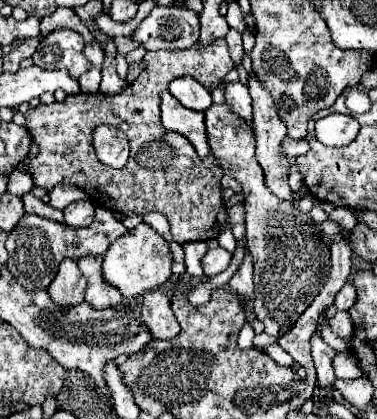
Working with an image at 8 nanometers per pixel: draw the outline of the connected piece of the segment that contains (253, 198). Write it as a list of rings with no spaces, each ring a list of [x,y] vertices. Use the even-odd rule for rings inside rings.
[[[212,104],[206,112],[208,146],[224,174],[234,176],[244,188],[246,248],[254,258],[254,314],[264,322],[264,332],[280,338],[318,296],[330,276],[330,242],[310,214],[296,208],[296,200],[278,200],[264,184],[264,174],[254,158],[254,132],[234,116],[226,104]]]

